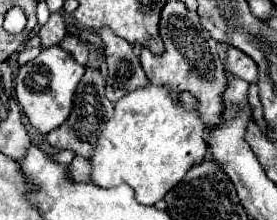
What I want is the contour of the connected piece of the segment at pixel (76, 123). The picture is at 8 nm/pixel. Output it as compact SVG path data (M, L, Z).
M87 69L87 73L83 75L83 79L77 87L73 103L75 103L75 107L73 107L73 113L69 115L69 119L61 127L57 127L55 131L47 133L45 139L57 149L71 149L77 155L81 153L83 157L91 157L91 151L93 151L95 141L101 133L101 127L105 125L105 121L113 113L113 103L105 97L105 79L97 69Z

